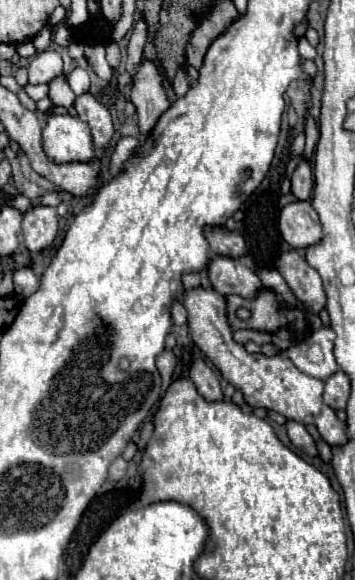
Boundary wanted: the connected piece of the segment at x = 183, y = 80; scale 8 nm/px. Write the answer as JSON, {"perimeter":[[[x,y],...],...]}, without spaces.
{"perimeter":[[[180,67],[178,73],[176,73],[176,77],[174,77],[174,91],[176,91],[178,97],[182,97],[188,91],[188,87],[190,87],[190,77],[188,77],[186,69]]]}

